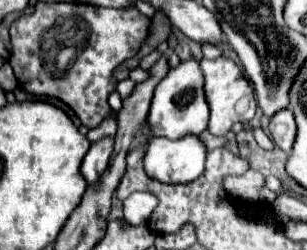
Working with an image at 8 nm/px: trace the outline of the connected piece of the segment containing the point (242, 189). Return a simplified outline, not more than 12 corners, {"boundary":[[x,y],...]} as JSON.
{"boundary":[[247,170],[223,186],[243,202],[257,202],[265,178]]}

